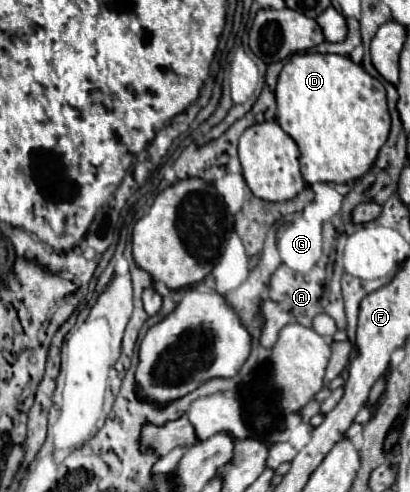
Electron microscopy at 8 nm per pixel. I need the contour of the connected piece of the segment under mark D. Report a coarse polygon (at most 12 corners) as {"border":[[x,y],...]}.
{"border":[[292,54],[278,124],[302,178],[346,184],[390,132],[386,90],[348,56]]}

